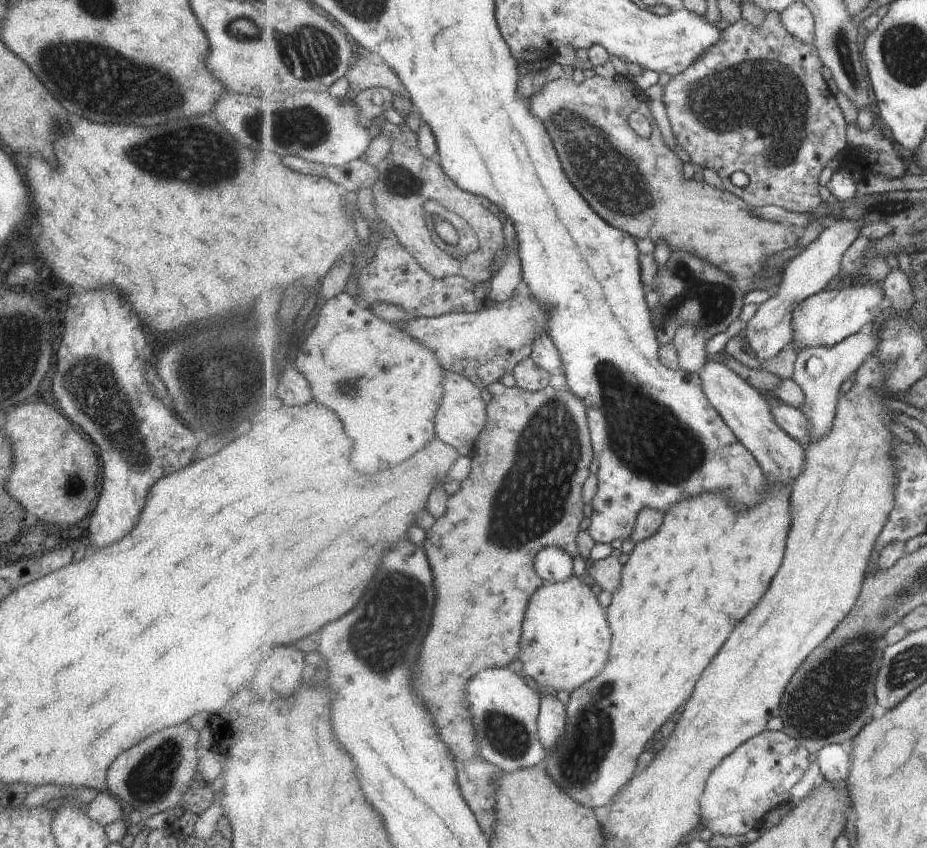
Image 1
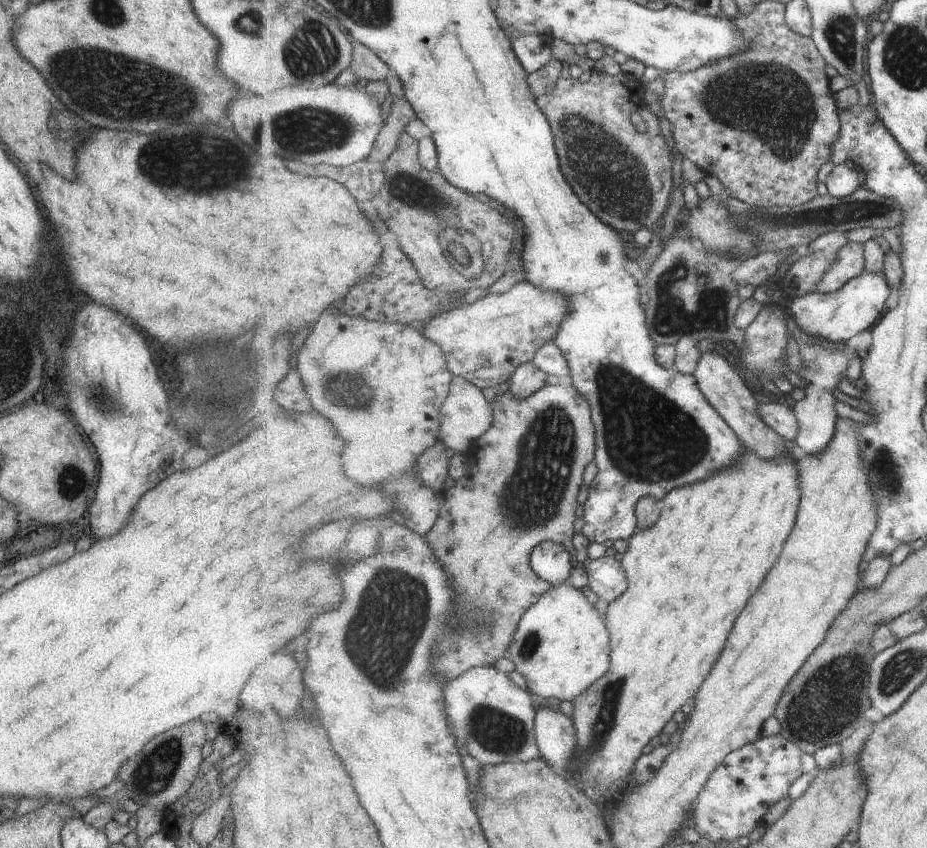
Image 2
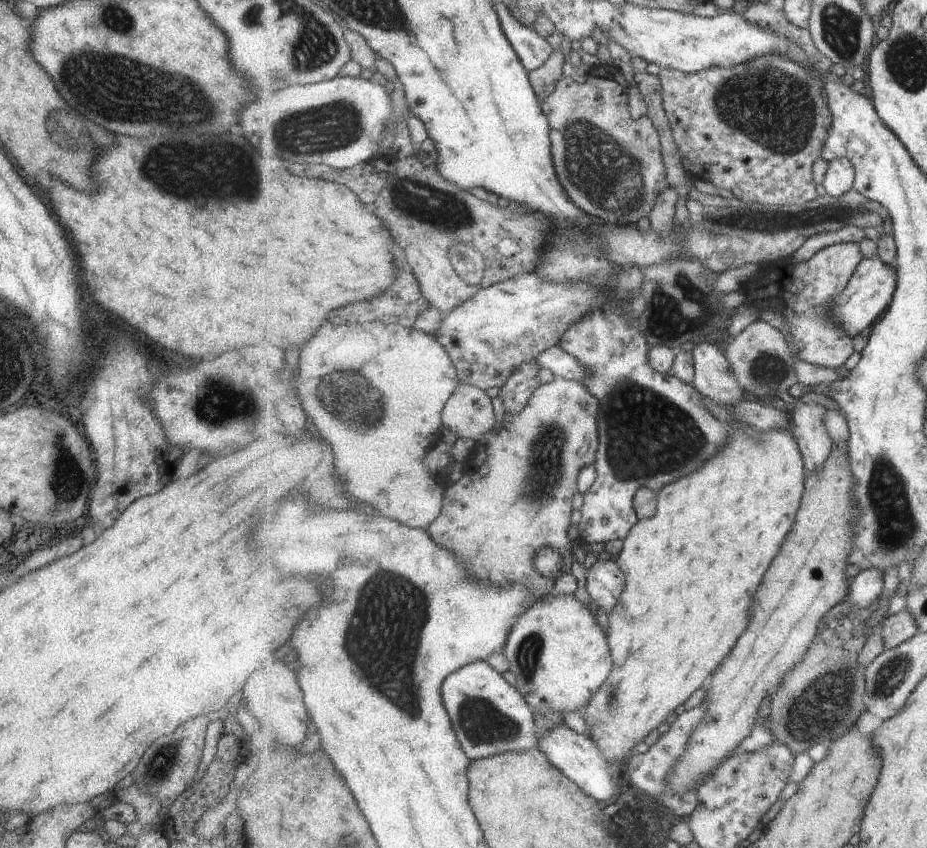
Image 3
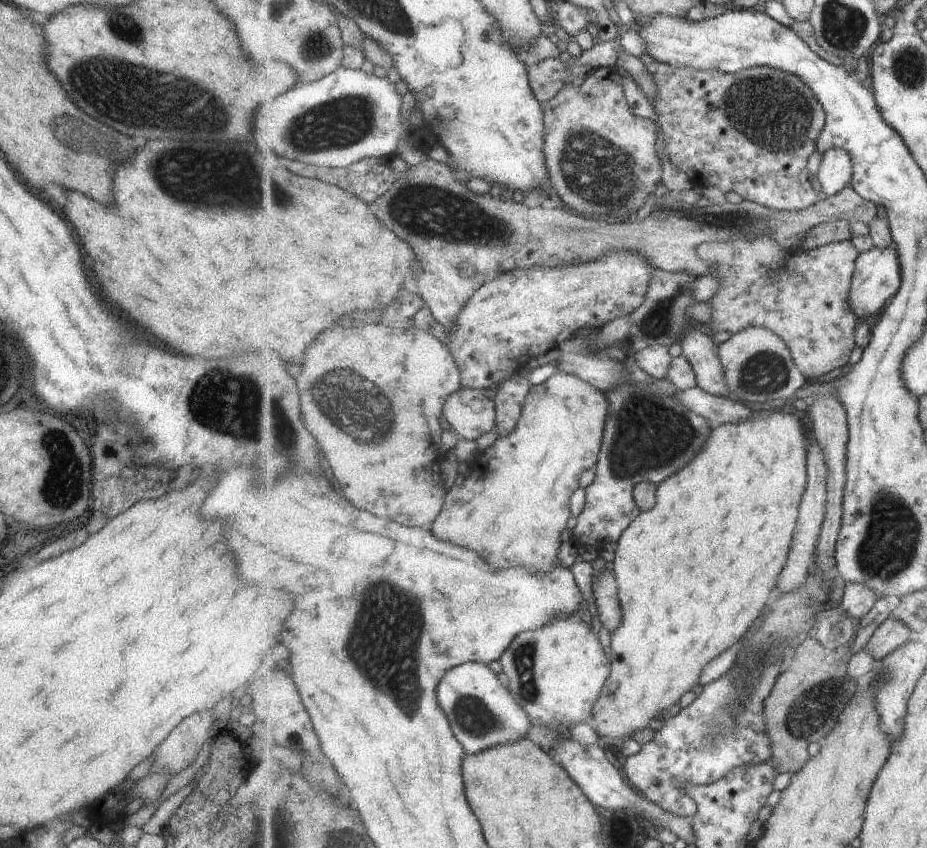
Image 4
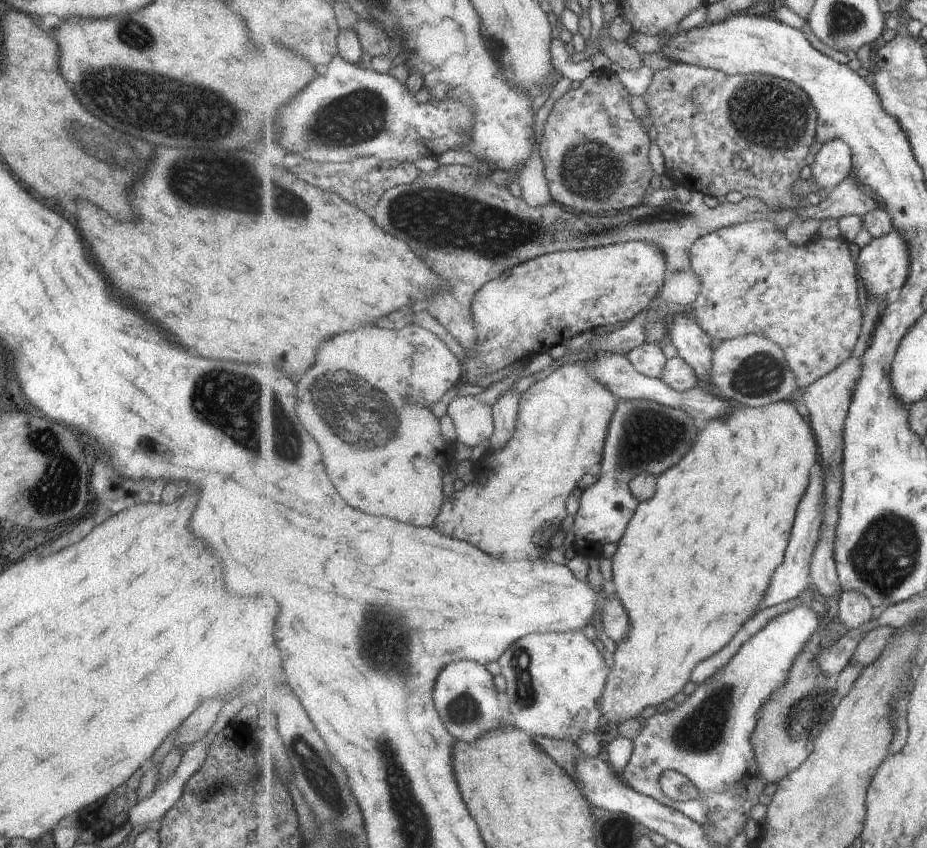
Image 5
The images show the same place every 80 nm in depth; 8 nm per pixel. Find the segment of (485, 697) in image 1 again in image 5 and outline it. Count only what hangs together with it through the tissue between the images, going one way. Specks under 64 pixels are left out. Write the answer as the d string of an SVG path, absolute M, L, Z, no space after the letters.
M473 660L453 662L439 674L437 685L433 690L433 698L436 702L437 712L445 724L448 732L456 739L463 742L475 742L485 732L491 732L499 726L505 726L509 719L512 721L510 708L502 711L499 706L495 680L491 672Z

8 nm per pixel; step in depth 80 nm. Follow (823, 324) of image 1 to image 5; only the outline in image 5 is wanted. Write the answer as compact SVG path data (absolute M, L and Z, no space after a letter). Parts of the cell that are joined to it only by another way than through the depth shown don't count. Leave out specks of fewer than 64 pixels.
M891 230L887 236L874 238L869 246L858 250L857 265L859 266L859 278L863 293L873 296L877 300L885 298L889 292L899 290L907 284L909 280L909 266L911 264L911 254L909 254L909 246L905 242L905 238L901 236L901 232Z

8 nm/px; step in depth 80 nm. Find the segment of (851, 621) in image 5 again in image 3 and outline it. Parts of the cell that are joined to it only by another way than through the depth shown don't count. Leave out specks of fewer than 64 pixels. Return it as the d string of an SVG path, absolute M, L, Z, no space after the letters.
M869 568L854 576L849 584L847 600L857 608L867 608L882 596L883 572L879 568Z

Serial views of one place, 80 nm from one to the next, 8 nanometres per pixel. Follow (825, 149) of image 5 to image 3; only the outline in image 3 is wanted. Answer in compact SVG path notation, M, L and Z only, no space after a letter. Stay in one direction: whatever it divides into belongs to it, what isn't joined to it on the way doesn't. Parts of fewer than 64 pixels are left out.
M835 158L828 162L822 185L827 195L840 198L849 190L854 190L855 176L855 169L849 158Z

